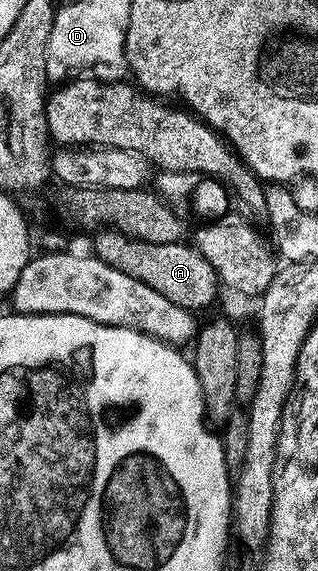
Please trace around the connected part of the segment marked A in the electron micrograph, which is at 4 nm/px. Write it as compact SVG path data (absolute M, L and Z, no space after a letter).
M108 227L96 230L92 237L92 256L132 279L141 280L147 287L154 288L179 307L199 311L207 308L217 297L217 272L192 244L143 242L139 238L128 237L119 230Z

